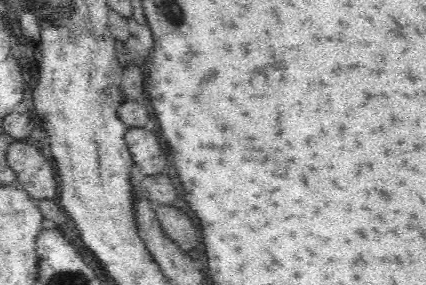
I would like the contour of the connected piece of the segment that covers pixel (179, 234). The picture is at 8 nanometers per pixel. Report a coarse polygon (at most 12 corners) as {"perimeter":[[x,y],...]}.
{"perimeter":[[156,206],[160,227],[187,253],[199,244],[191,218],[175,207]]}

